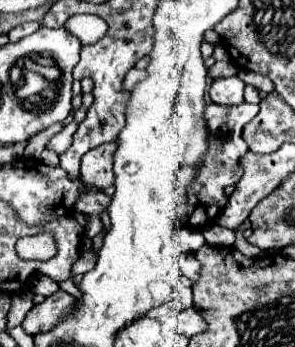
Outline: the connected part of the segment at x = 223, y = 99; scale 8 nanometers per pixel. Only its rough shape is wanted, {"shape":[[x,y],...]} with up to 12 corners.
{"shape":[[240,77],[216,79],[210,99],[240,105],[246,83]]}

